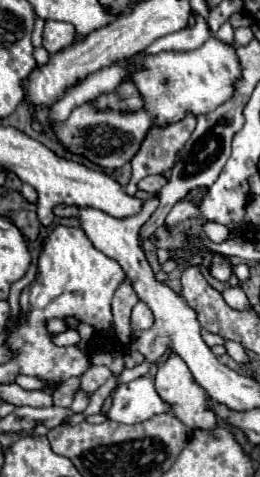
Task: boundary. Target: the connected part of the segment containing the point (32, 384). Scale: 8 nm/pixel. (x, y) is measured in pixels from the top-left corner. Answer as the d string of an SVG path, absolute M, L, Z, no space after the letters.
M18 375L16 383L24 390L41 390L44 386L41 380L25 375Z

